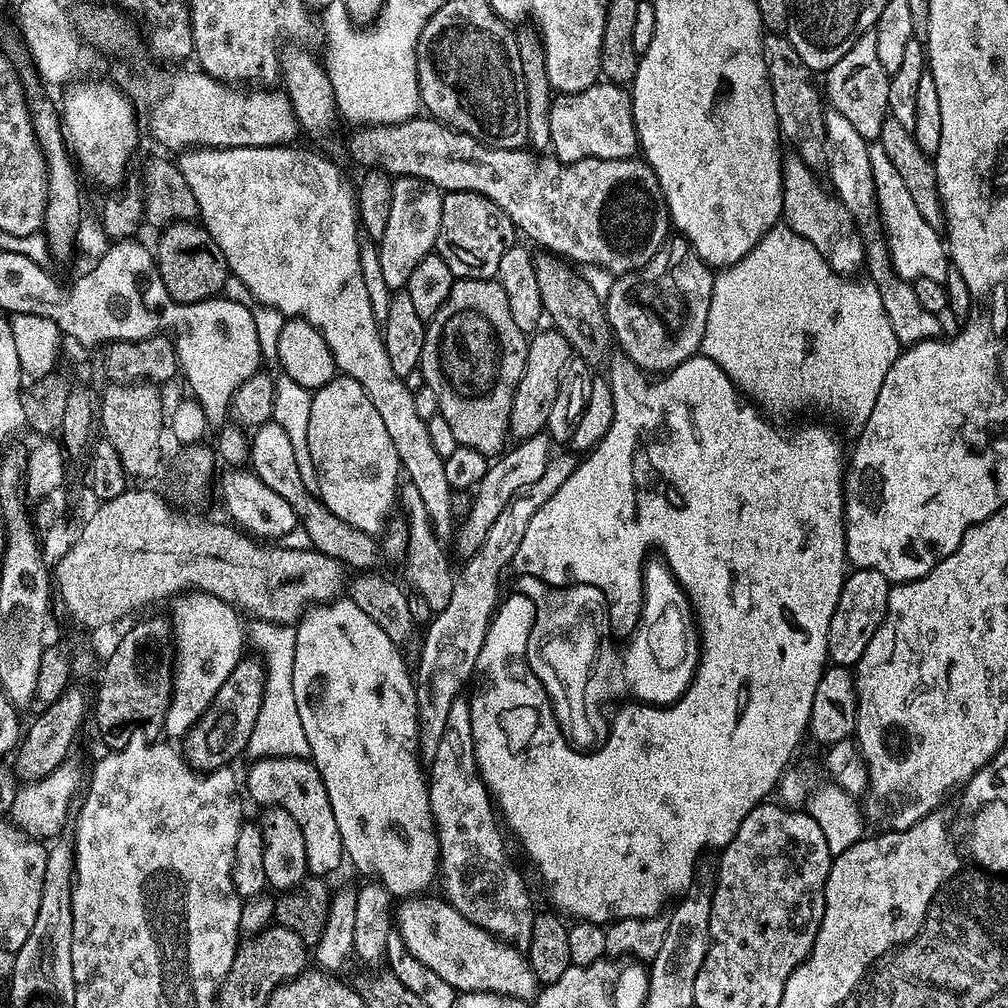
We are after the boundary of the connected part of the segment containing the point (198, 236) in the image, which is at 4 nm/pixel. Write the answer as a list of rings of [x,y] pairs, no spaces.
[[[196,222],[170,224],[157,236],[160,237],[156,240],[156,248],[154,247],[156,273],[158,273],[166,286],[170,298],[176,301],[177,304],[193,304],[194,302],[213,299],[213,297],[219,293],[216,291],[223,286],[224,279],[229,279],[230,273],[228,271],[228,266],[225,264],[223,256],[220,255],[212,237]]]

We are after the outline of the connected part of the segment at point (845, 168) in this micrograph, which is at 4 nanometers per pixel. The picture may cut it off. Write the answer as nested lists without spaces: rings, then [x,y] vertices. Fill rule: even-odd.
[[[831,110],[823,113],[822,139],[824,141],[824,159],[828,176],[832,179],[831,191],[840,205],[852,216],[852,225],[862,241],[862,260],[868,264],[871,283],[879,290],[882,298],[882,310],[886,310],[886,318],[890,318],[890,326],[894,326],[894,334],[901,345],[911,346],[941,335],[941,317],[918,302],[911,283],[903,280],[892,268],[892,253],[888,250],[888,242],[884,235],[884,226],[880,223],[876,207],[876,187],[868,154],[869,141],[864,140],[846,118],[842,118]]]

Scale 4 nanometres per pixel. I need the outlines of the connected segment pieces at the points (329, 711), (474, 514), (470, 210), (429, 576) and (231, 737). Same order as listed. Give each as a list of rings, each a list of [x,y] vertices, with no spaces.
[[[340,598],[335,602],[321,604],[319,606],[309,607],[308,611],[300,617],[294,628],[294,643],[292,646],[292,657],[294,658],[294,702],[298,702],[298,718],[302,718],[302,730],[306,730],[306,742],[308,743],[308,756],[313,764],[316,765],[318,774],[322,778],[322,782],[326,786],[326,794],[330,798],[330,810],[332,817],[336,823],[336,832],[340,835],[340,846],[343,855],[348,855],[348,860],[364,875],[364,878],[375,878],[382,887],[386,889],[393,897],[407,898],[417,894],[424,894],[429,891],[428,888],[432,883],[437,883],[438,869],[440,867],[440,843],[436,837],[436,830],[432,822],[432,810],[430,808],[430,798],[428,797],[428,781],[426,779],[425,769],[422,767],[422,761],[417,753],[417,740],[419,738],[419,716],[416,713],[416,685],[413,675],[408,672],[404,666],[404,658],[400,654],[401,649],[393,640],[386,638],[386,634],[378,627],[367,614],[362,614],[362,610],[358,610],[358,606],[354,606],[354,602],[350,598]]]
[[[547,431],[531,436],[529,440],[521,440],[512,447],[516,448],[509,447],[499,459],[489,463],[488,471],[474,488],[469,513],[459,521],[454,532],[454,545],[456,544],[456,552],[460,558],[473,556],[480,549],[482,542],[486,542],[486,533],[489,532],[490,526],[494,526],[494,518],[502,514],[502,510],[513,496],[523,492],[534,482],[538,482],[538,478],[542,478],[543,471],[554,455],[554,444]]]
[[[444,192],[441,222],[438,226],[434,252],[446,262],[453,277],[462,280],[491,280],[502,262],[502,254],[517,243],[518,229],[494,202],[478,193]]]
[[[401,471],[397,480],[397,501],[400,510],[403,510],[404,521],[408,529],[407,546],[402,558],[404,564],[405,585],[415,594],[425,599],[435,614],[446,608],[450,602],[450,593],[453,590],[455,577],[450,574],[450,566],[443,550],[443,543],[436,536],[436,529],[423,505],[422,497],[416,489],[410,476]]]
[[[242,658],[231,671],[230,677],[223,682],[215,694],[212,704],[204,711],[202,718],[181,739],[180,750],[189,765],[200,773],[231,765],[232,760],[245,753],[253,733],[254,722],[264,696],[266,670],[259,660]]]

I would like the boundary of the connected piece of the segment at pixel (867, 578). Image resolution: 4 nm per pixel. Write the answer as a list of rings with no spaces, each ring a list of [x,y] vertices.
[[[856,568],[845,575],[842,594],[828,627],[828,658],[833,665],[851,669],[862,658],[862,650],[870,646],[870,638],[874,638],[888,612],[889,587],[890,581],[878,570]]]

